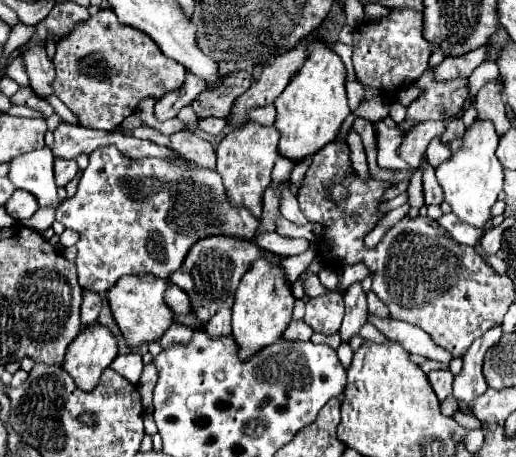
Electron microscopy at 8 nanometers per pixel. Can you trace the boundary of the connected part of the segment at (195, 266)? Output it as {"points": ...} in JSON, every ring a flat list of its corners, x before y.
{"points":[[207,237,193,245,183,265,169,277,169,281,177,287,183,287,191,299,191,313,197,317,201,325,209,323,211,315,215,315,221,307,231,307,235,289,247,269,261,257,267,257,271,263,279,263,275,253,269,253,257,247,253,241,241,241,235,237]]}

